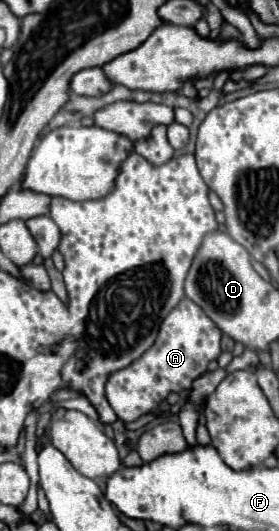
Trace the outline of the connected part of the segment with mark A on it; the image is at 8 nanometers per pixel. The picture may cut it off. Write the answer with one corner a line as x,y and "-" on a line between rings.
183,298
181,304
175,306
161,322
155,344
139,360
135,360
127,368
113,372
107,378
105,396
117,418
123,422
133,422
143,414
157,410
171,392
189,390
193,380
207,372
207,364
219,358
221,336
223,332
201,310
201,306
197,306
189,298

